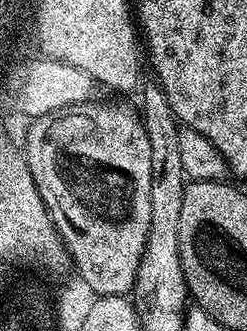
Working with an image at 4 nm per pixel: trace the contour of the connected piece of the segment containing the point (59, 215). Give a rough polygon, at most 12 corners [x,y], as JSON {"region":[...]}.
{"region":[[125,106],[89,148],[32,119],[29,174],[77,275],[127,296],[151,151]]}

